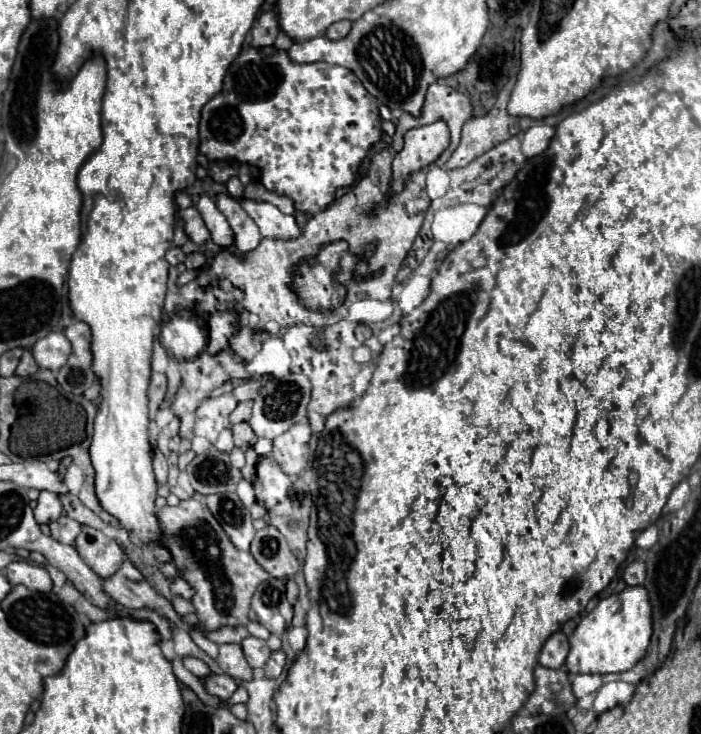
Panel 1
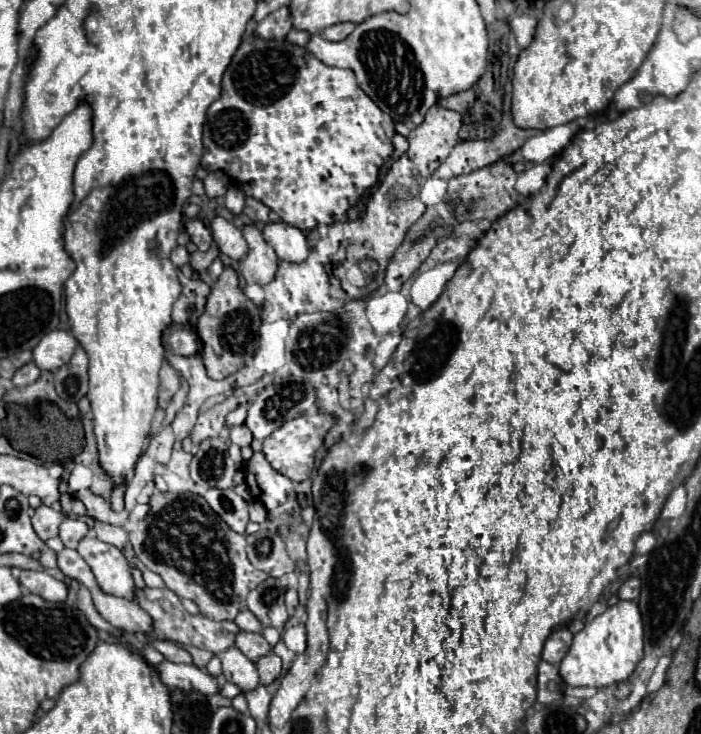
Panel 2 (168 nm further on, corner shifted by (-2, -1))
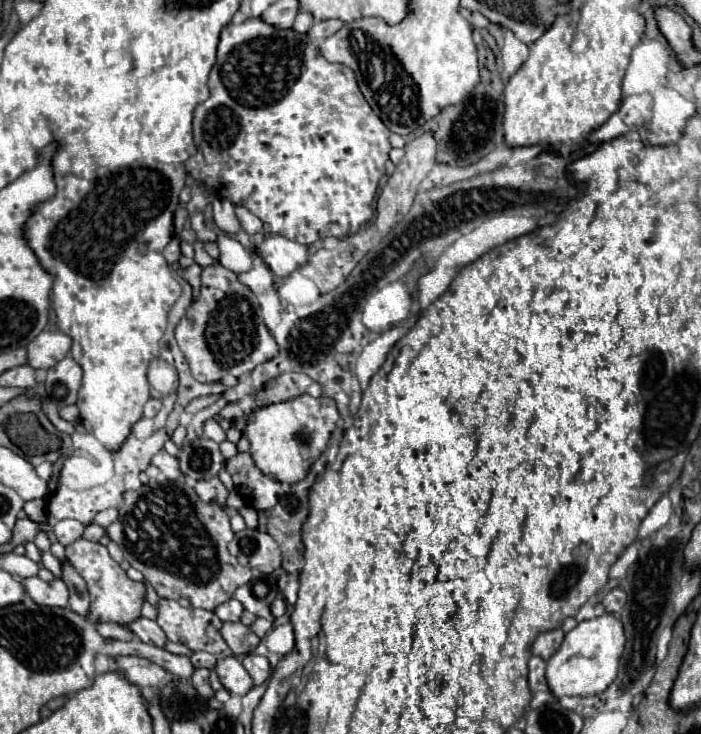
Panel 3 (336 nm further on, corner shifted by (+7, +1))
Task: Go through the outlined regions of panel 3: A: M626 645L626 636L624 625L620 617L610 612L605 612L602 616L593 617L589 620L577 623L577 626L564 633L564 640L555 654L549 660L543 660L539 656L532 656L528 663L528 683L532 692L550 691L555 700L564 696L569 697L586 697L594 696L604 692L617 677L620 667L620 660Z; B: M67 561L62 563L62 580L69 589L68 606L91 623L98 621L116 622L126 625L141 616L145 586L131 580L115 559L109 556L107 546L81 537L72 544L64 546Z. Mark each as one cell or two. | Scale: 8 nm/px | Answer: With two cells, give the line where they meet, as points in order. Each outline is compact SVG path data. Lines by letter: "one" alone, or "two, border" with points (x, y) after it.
A: two, border (546, 661), (544, 675), (550, 690)
B: two, border (66, 562), (86, 583), (89, 595), (88, 618)

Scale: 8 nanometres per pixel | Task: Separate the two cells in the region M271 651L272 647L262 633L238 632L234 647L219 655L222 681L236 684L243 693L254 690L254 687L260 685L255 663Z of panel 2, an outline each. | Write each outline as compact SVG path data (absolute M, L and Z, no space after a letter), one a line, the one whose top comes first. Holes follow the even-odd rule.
M240 631L235 638L235 645L246 658L255 663L272 651L262 633Z
M236 645L228 648L219 655L222 668L222 681L236 684L243 693L254 690L260 685L258 671L255 662L246 658Z

